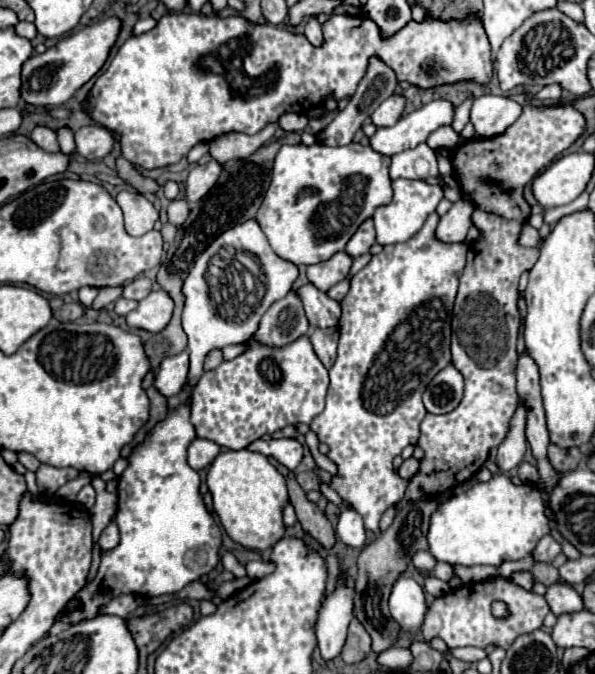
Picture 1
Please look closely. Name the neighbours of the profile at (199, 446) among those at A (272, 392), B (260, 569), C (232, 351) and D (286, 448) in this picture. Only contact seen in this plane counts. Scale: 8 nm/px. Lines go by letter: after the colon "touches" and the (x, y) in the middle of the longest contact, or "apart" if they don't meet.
A: touches (210, 440)
B: apart
C: apart
D: apart

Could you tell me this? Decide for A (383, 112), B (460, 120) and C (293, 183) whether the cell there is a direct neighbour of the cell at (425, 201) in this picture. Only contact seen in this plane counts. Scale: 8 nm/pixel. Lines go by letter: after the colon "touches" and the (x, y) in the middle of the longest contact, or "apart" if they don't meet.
A: apart
B: apart
C: touches (386, 204)

